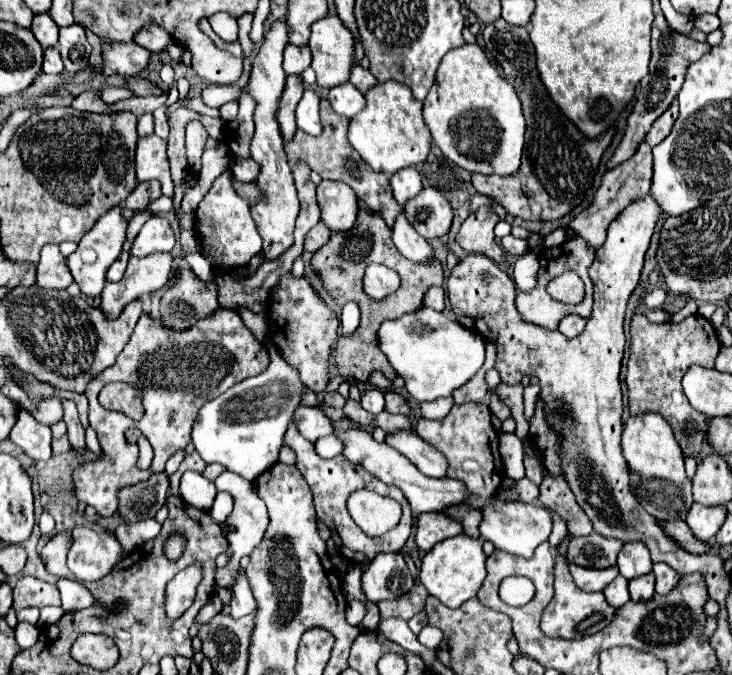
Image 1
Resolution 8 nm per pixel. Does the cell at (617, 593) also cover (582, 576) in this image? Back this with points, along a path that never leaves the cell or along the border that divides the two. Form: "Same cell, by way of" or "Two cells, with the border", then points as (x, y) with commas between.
Two cells, with the border (603, 591), (620, 573)

